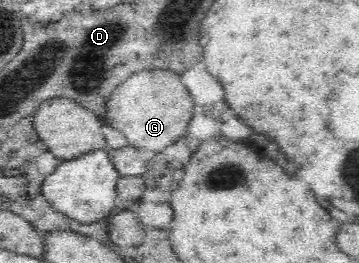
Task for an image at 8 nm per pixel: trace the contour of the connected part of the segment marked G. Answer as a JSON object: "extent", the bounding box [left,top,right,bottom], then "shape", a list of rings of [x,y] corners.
{"extent":[106,70,195,155],"shape":[[[142,70],[132,74],[126,82],[122,82],[110,96],[108,100],[108,114],[106,114],[106,124],[117,128],[123,132],[130,145],[142,148],[150,155],[162,153],[169,144],[174,144],[180,137],[185,136],[195,109],[195,102],[182,84],[180,76],[170,70]]]}

